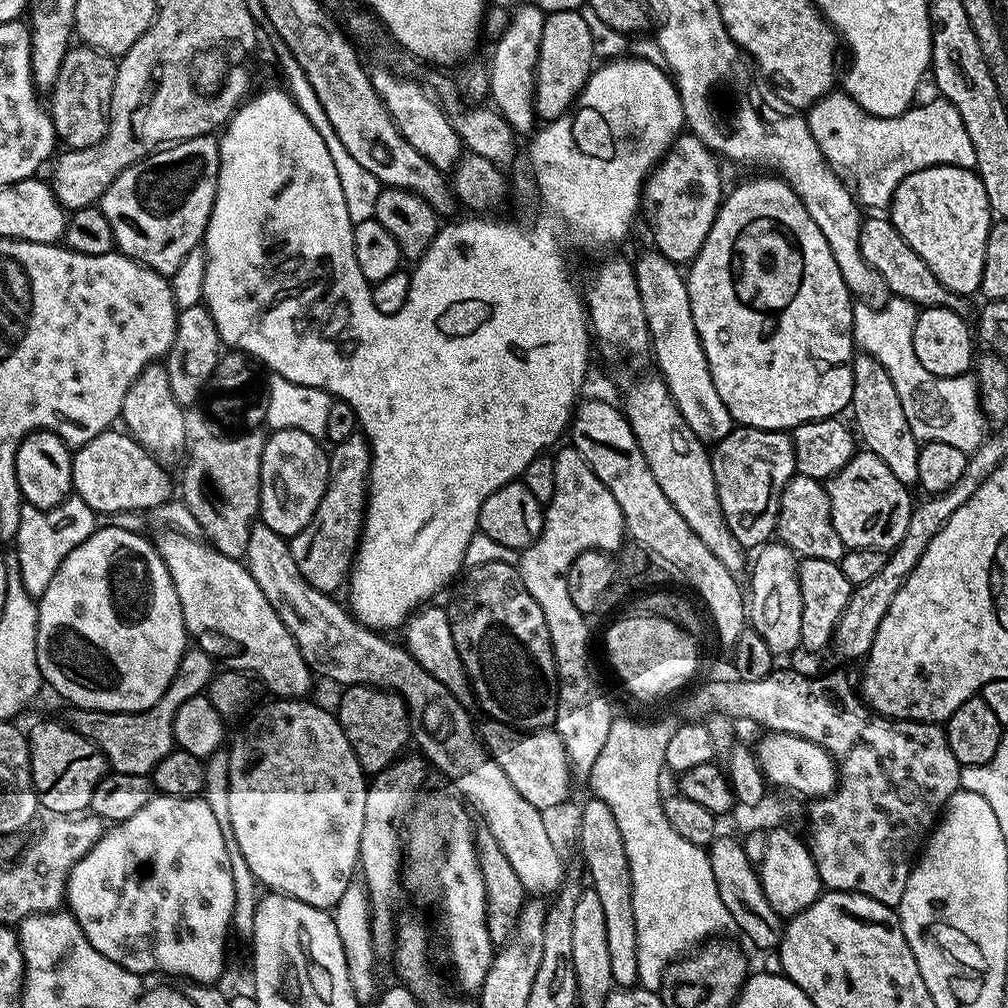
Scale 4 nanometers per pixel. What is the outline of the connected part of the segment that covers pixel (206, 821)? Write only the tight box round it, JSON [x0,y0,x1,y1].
[66,794,234,985]

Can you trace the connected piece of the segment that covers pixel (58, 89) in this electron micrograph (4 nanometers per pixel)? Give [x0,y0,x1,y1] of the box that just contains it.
[50,46,117,150]

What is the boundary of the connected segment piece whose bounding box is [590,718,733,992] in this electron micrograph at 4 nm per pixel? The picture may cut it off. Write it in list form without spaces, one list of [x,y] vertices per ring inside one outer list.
[[[613,719],[606,746],[602,746],[602,754],[598,754],[598,762],[594,762],[590,777],[590,785],[596,791],[593,792],[595,799],[604,800],[606,806],[610,806],[626,846],[632,879],[634,926],[638,932],[638,984],[651,992],[660,991],[660,982],[672,961],[681,959],[709,938],[719,937],[727,933],[724,932],[727,928],[733,927],[730,910],[726,910],[722,894],[718,894],[718,882],[714,882],[714,870],[710,870],[707,851],[694,846],[694,842],[686,842],[686,838],[670,826],[664,813],[660,772],[665,771],[666,744],[670,742],[672,729],[671,723],[643,724],[640,720]]]

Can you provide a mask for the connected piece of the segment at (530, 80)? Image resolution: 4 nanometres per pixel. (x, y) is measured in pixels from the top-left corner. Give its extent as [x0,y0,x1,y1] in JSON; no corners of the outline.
[487,2,546,134]

